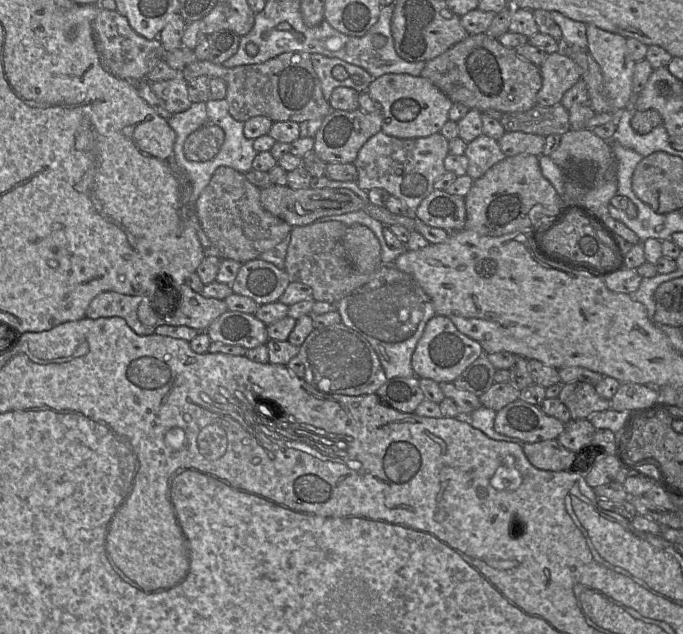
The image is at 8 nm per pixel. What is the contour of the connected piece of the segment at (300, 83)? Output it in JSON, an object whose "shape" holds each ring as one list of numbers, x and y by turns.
{"shape":[[286,52,260,64,248,64,233,68,214,64,207,60,195,61,185,67,183,78,189,81,199,76,221,78,226,83,225,99,230,115,240,122,255,116,264,116,277,121,301,123,323,119,331,111,329,101,324,98,320,80,313,68,311,54]]}

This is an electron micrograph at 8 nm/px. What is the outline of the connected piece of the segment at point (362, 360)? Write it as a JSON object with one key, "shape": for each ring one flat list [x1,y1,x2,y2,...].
{"shape":[[342,322,314,328,299,347,297,357,300,357,305,367,302,379,325,394,374,394,387,380,379,357,369,341]]}

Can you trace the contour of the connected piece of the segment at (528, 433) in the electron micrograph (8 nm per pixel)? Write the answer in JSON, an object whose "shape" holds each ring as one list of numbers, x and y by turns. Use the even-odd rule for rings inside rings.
{"shape":[[520,399,496,412,496,432,520,439,523,443,555,440,564,431,565,424,545,414,538,405]]}

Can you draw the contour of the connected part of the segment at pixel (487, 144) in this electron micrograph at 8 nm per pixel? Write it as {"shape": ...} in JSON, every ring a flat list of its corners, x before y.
{"shape":[[482,134,467,144,467,175,473,180,482,177,487,170,506,158,497,140]]}

